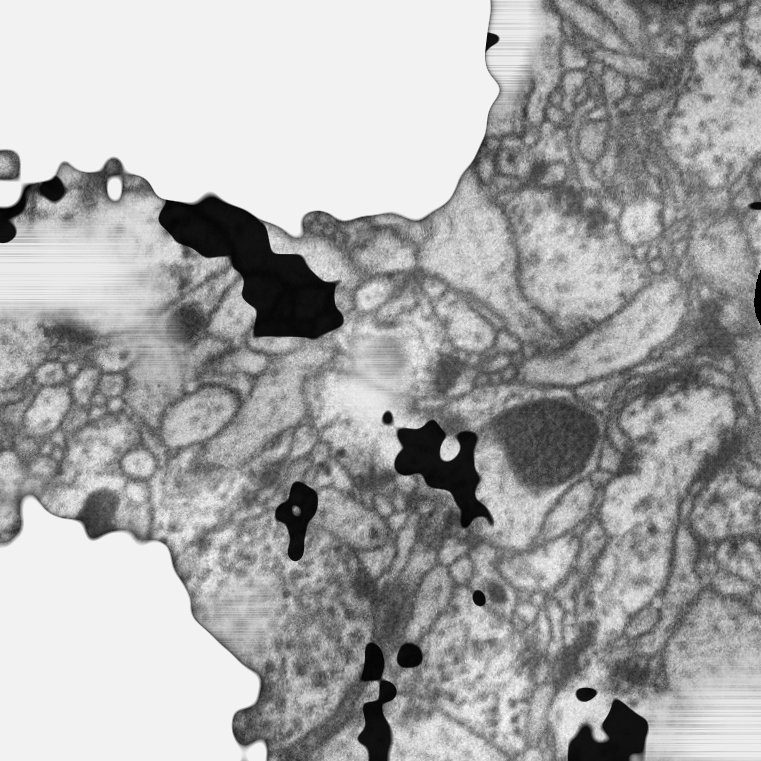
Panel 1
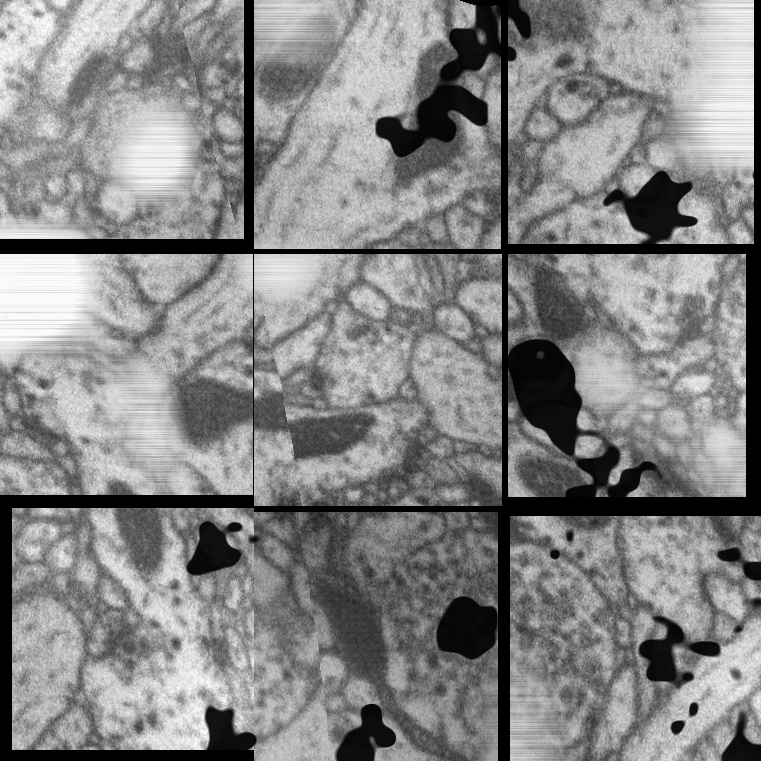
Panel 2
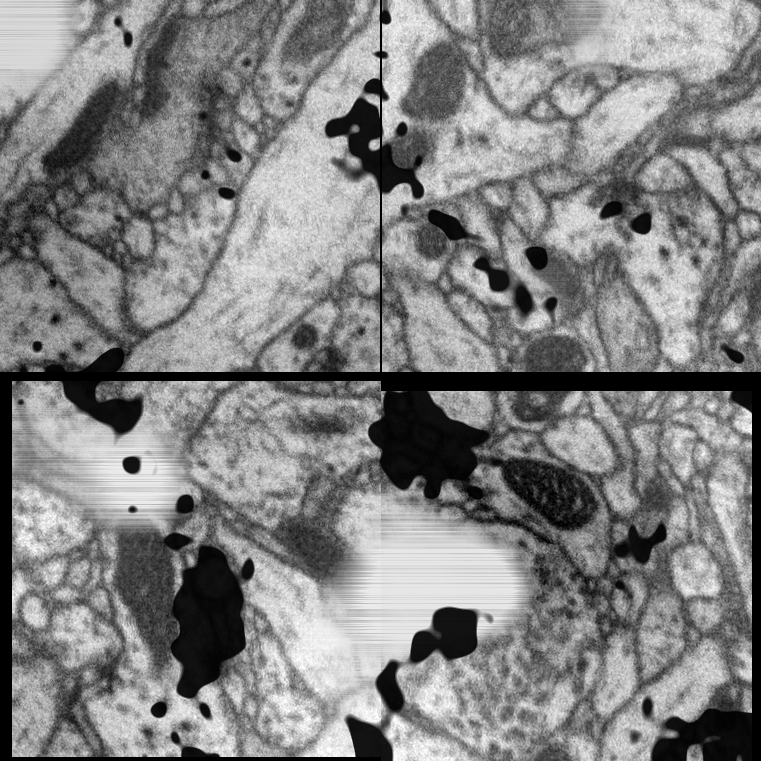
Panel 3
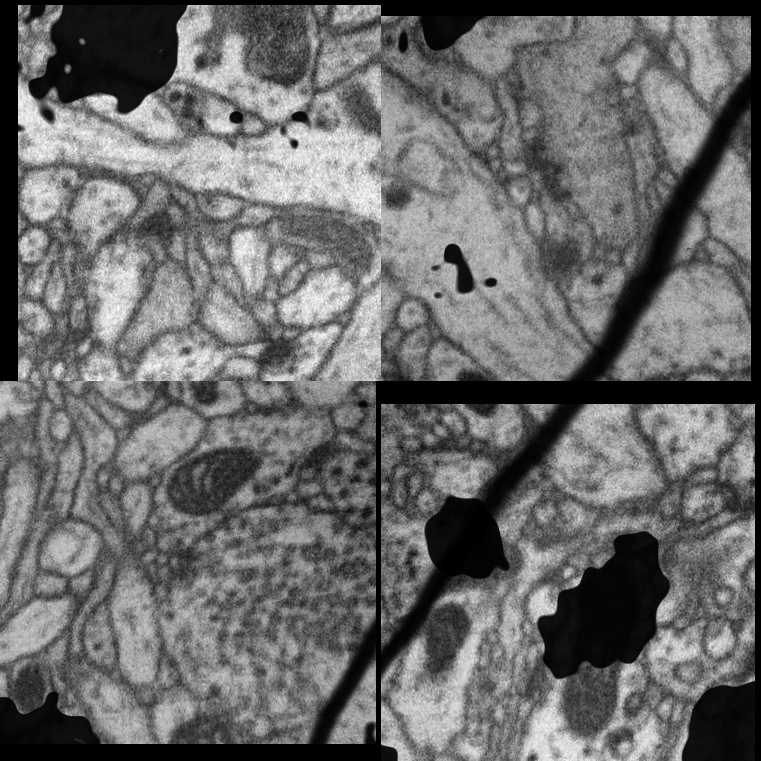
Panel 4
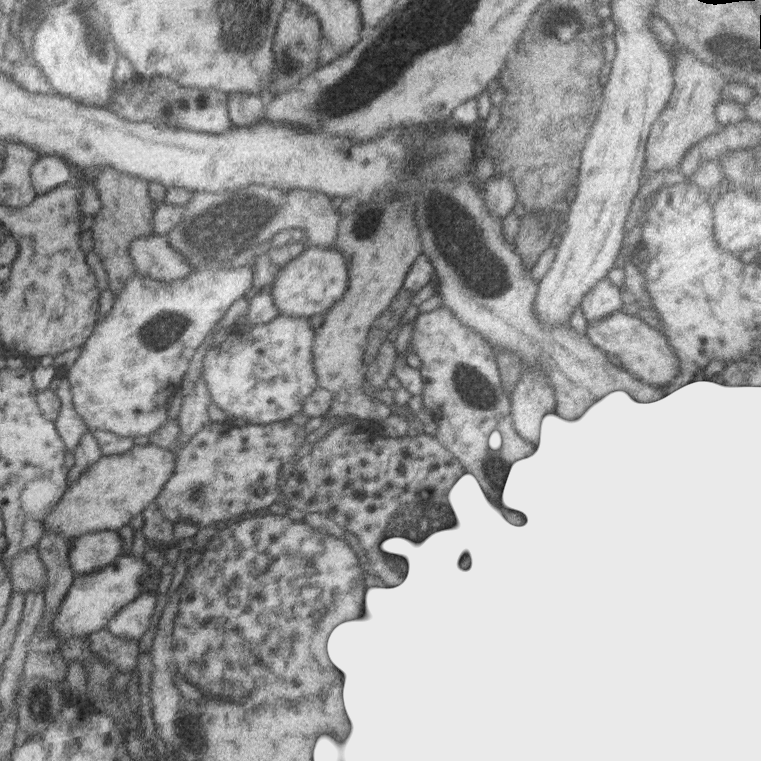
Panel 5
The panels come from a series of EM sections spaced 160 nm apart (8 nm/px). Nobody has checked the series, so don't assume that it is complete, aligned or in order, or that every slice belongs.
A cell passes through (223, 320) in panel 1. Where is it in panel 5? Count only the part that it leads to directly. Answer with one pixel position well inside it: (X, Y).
(313, 284)

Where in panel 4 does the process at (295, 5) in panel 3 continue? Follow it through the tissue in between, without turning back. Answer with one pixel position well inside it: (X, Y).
(420, 50)

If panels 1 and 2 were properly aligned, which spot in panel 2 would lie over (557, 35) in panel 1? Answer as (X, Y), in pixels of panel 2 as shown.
(196, 35)

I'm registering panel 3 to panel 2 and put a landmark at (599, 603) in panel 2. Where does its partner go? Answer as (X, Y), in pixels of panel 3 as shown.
(583, 589)

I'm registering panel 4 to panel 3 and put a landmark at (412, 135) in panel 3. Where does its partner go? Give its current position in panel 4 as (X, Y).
(380, 157)

